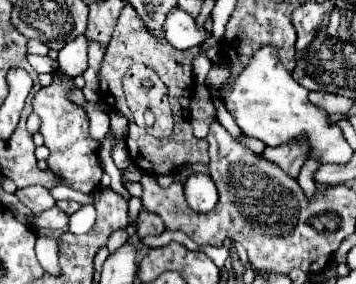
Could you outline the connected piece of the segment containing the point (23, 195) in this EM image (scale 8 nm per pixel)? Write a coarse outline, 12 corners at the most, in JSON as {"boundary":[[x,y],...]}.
{"boundary":[[26,186],[16,196],[34,214],[56,204],[44,186]]}

